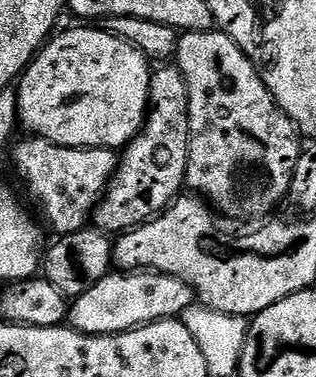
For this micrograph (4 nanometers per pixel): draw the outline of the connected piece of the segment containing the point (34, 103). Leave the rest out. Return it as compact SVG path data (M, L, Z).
M78 24L75 30L66 30L55 33L47 41L46 45L38 51L38 55L33 58L22 72L20 81L17 83L16 91L18 94L18 121L21 129L27 130L27 135L35 138L43 138L57 146L64 148L76 148L77 150L113 150L121 151L128 143L141 132L142 124L146 121L148 107L150 104L150 75L152 73L152 62L141 53L132 43L126 42L122 38L111 34L105 28L93 30L93 25Z

